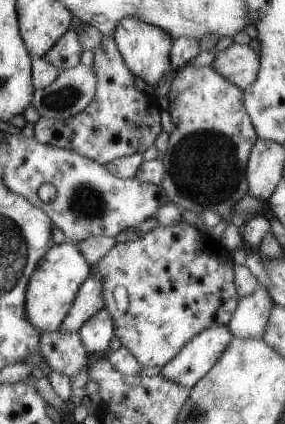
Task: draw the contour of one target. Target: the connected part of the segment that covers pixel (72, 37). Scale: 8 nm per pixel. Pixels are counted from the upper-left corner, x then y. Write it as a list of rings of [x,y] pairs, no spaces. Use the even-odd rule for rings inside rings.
[[[81,22],[80,25],[71,25],[64,36],[43,56],[43,59],[51,62],[60,71],[75,67],[84,52],[78,38],[81,25],[87,24]]]

